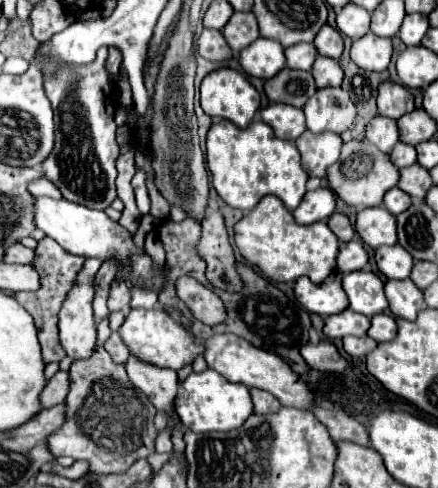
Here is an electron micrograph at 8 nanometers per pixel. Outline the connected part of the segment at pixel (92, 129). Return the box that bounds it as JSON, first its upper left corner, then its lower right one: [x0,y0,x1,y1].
[40,48,116,210]

